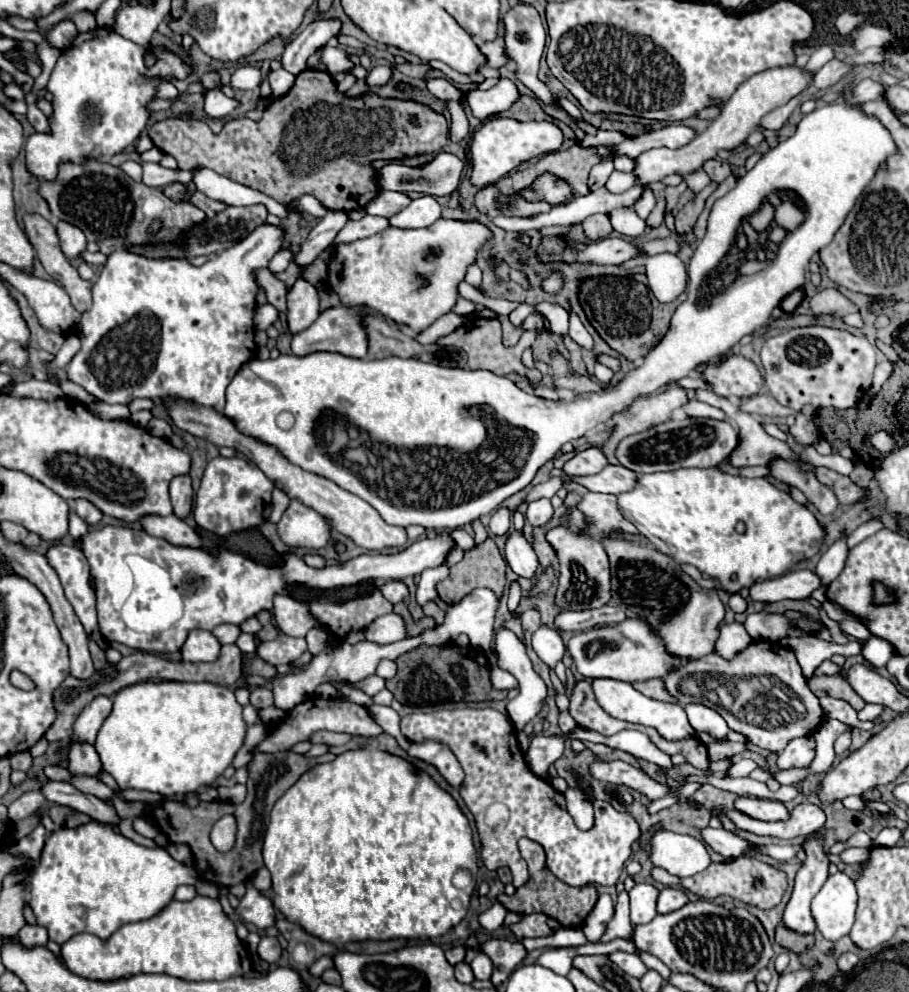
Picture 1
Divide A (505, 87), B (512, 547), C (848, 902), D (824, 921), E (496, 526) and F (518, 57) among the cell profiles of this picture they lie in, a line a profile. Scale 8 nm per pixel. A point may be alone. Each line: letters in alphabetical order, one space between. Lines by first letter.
A
B
C D
E
F

